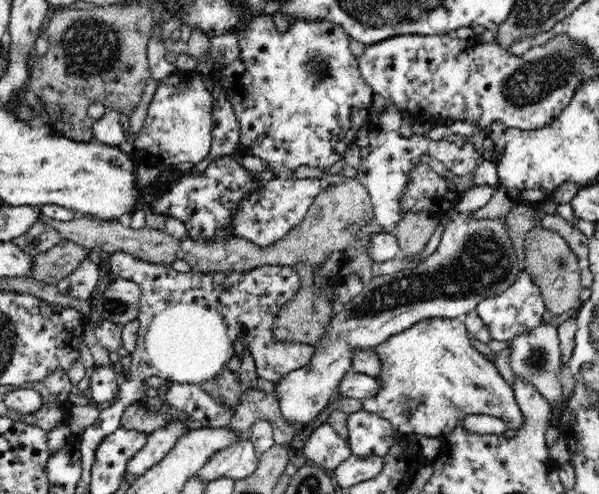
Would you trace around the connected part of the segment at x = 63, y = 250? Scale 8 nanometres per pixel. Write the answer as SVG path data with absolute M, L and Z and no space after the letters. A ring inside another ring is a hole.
M62 239L47 251L33 256L31 277L48 285L57 284L74 272L88 257L88 253L89 249L71 240Z

